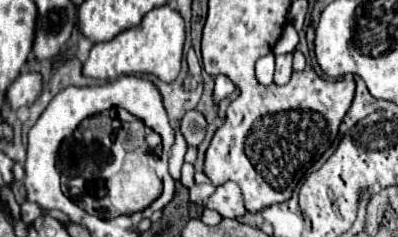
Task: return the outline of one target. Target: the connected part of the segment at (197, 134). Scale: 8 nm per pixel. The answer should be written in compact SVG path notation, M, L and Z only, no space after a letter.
M190 110L184 114L180 130L190 146L198 146L206 136L206 118L198 110Z

